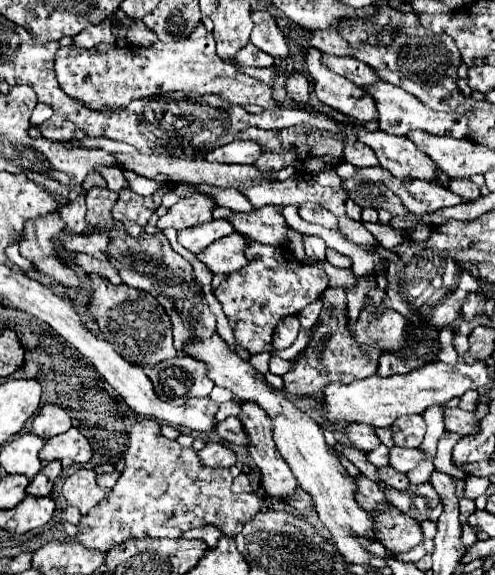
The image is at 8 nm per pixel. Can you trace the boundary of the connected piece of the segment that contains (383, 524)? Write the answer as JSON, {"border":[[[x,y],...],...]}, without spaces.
{"border":[[[387,509],[381,517],[373,517],[373,523],[377,525],[379,543],[393,553],[407,553],[423,541],[419,521],[397,509]]]}

